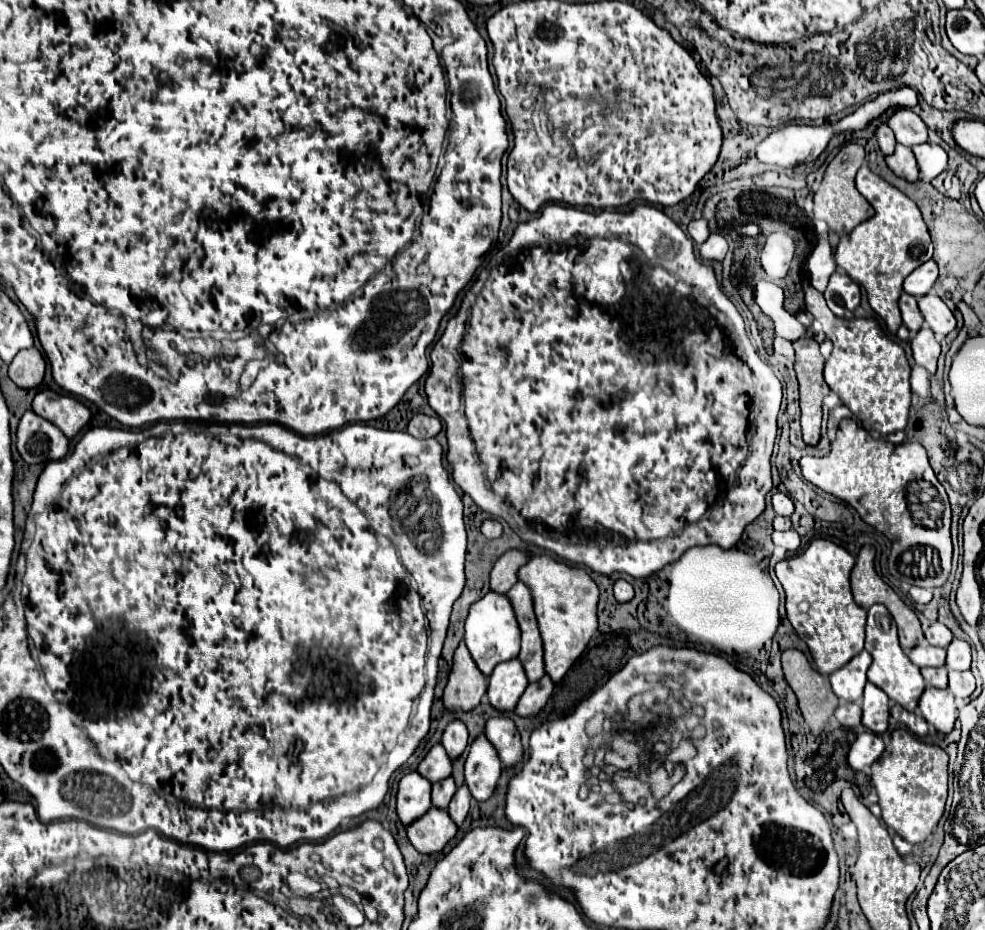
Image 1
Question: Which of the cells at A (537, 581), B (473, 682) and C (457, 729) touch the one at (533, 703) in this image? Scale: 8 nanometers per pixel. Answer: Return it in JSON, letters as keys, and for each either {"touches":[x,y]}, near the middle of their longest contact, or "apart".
{"A":{"touches":[550,678]},"B":"apart","C":"apart"}

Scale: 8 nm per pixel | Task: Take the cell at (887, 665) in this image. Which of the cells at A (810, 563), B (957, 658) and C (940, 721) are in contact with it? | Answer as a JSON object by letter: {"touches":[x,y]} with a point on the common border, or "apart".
{"A":{"touches":[865,629]},"B":"apart","C":{"touches":[918,700]}}

